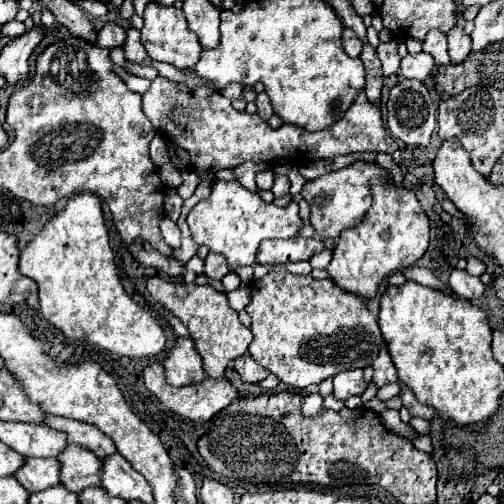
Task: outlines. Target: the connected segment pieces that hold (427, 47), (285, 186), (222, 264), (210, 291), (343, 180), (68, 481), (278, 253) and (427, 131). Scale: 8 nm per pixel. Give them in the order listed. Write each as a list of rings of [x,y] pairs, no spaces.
[[[438,30],[428,32],[426,40],[424,40],[424,52],[428,52],[438,66],[442,64],[450,64],[450,56],[448,56],[448,48],[446,48],[446,34],[440,34]]]
[[[274,176],[274,184],[272,184],[272,194],[274,196],[284,196],[290,190],[290,180],[288,176]]]
[[[208,252],[208,256],[204,258],[204,276],[212,278],[212,280],[222,280],[228,272],[230,272],[230,268],[228,268],[224,256]]]
[[[158,276],[148,280],[148,292],[154,296],[156,302],[160,302],[166,310],[170,310],[186,324],[194,348],[202,356],[202,368],[206,376],[224,378],[228,362],[246,354],[248,344],[252,342],[252,332],[238,320],[238,312],[230,308],[224,292],[218,292],[212,286],[166,282]]]
[[[352,162],[350,166],[328,172],[320,178],[308,180],[302,188],[302,198],[310,204],[310,222],[316,228],[320,238],[338,238],[342,230],[354,228],[356,220],[362,220],[362,216],[368,212],[372,204],[370,194],[370,180],[372,178],[392,178],[384,168],[372,162]]]
[[[68,444],[60,452],[58,462],[60,462],[60,482],[70,492],[80,492],[90,486],[100,486],[102,460],[92,456],[92,452],[76,444]]]
[[[294,236],[288,240],[264,240],[256,252],[256,262],[264,266],[300,262],[300,260],[310,260],[314,254],[322,250],[324,244],[318,238]]]
[[[402,80],[390,90],[388,108],[388,130],[394,138],[402,140],[408,146],[428,146],[430,136],[436,128],[436,104],[430,96],[430,90],[418,80]]]

